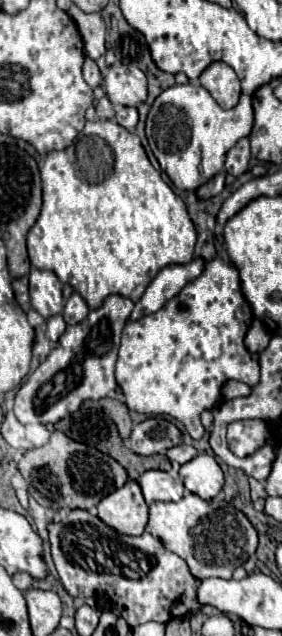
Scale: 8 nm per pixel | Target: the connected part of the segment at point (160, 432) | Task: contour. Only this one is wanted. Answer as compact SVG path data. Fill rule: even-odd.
M150 417L138 423L130 435L130 451L136 455L166 453L170 447L182 441L182 433L170 421L162 417Z

